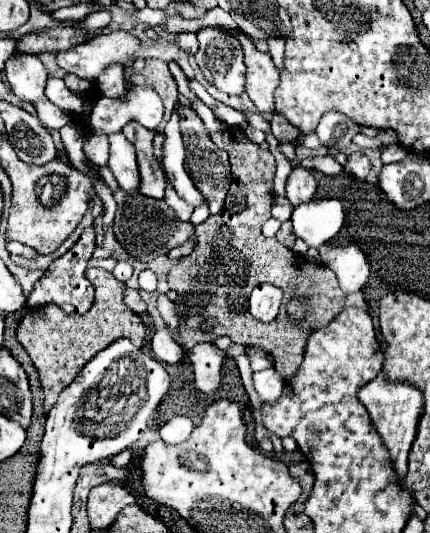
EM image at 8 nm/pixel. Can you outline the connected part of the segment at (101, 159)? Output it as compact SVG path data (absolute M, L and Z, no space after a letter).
M88 134L84 138L83 151L87 159L91 159L91 163L95 163L97 167L107 165L109 160L109 142L107 135Z

